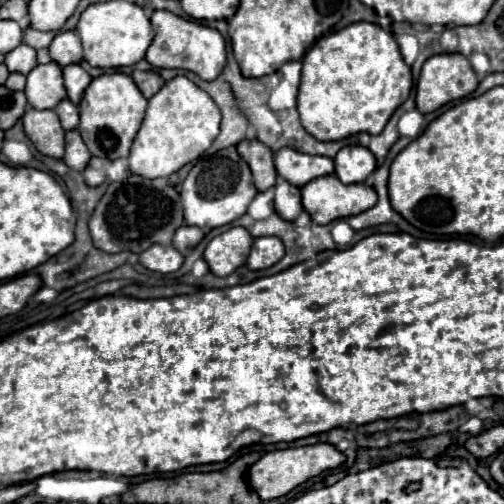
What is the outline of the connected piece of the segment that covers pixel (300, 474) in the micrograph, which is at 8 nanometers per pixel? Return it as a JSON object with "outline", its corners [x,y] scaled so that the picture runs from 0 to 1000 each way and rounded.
{"outline":[[[623,881],[623,885],[595,885],[595,889],[567,889],[567,893],[544,893],[528,897],[496,933],[496,964],[508,972],[508,980],[520,992],[540,992],[552,984],[571,980],[591,960],[607,956],[619,944],[631,944],[643,933],[663,933],[683,917],[683,901],[671,897],[659,881]]]}

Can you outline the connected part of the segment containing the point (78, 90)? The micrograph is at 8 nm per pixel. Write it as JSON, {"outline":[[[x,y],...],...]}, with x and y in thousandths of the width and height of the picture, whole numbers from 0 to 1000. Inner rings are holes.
{"outline":[[[139,127],[123,135],[123,151],[127,151],[127,171],[135,183],[135,194],[155,206],[171,171],[183,163],[179,147],[159,131],[159,127]]]}

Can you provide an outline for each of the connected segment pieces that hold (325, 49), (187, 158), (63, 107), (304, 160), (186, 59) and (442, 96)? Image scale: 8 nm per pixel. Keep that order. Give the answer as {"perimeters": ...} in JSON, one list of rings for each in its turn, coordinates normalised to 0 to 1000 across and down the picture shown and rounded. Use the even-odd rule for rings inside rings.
{"perimeters":[[[[702,44],[671,63],[631,75],[599,115],[599,163],[591,187],[595,242],[631,278],[679,278],[698,266],[754,266],[778,222],[810,194],[817,175],[813,131],[794,111],[786,75],[738,44]]],[[[369,151],[329,163],[298,198],[290,234],[262,282],[258,341],[286,353],[333,353],[365,325],[397,313],[437,262],[437,218],[425,198]]],[[[127,194],[111,214],[107,222],[119,230],[119,242],[123,242],[123,254],[127,258],[147,258],[155,254],[155,210],[147,210],[135,194]]],[[[556,294],[544,306],[544,329],[552,349],[560,349],[563,357],[571,357],[591,373],[599,373],[603,365],[611,365],[631,349],[647,349],[663,341],[659,313],[599,306],[583,294]]],[[[310,20],[298,32],[298,44],[302,44],[310,71],[290,103],[290,119],[306,135],[381,139],[401,159],[425,159],[440,143],[448,127],[448,83],[433,60],[405,52],[397,44],[385,44],[385,40],[369,40],[333,20]]],[[[865,107],[853,111],[833,143],[829,167],[825,167],[825,214],[845,226],[845,222],[861,222],[873,210],[897,202],[897,198],[913,198],[933,190],[948,171],[948,151],[937,135],[937,127],[929,123],[925,111],[917,107]]]]}

